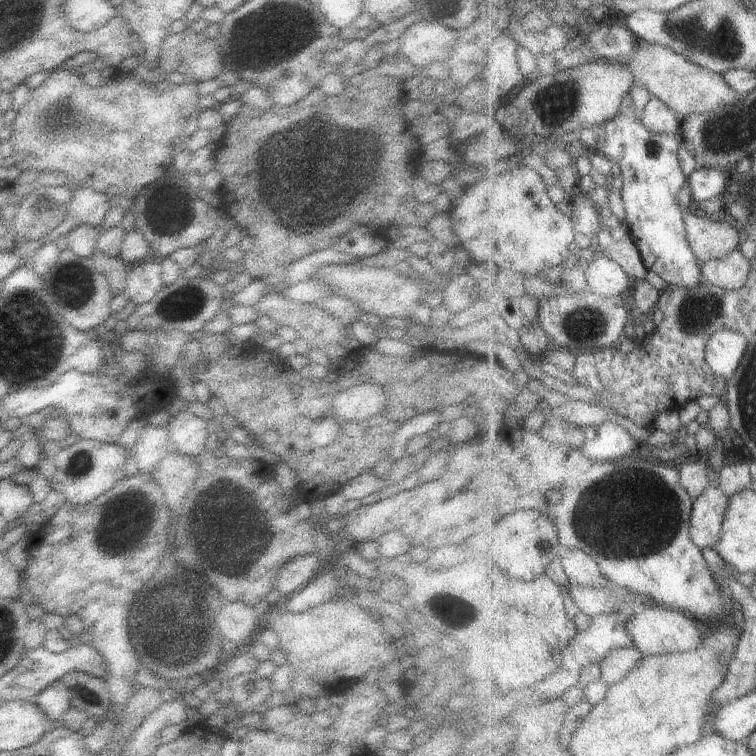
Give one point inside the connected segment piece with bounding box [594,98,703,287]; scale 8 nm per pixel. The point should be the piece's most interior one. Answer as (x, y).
(652, 177)

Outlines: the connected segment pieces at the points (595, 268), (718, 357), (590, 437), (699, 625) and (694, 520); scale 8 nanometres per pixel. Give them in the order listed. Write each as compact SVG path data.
M599 253L588 263L583 274L586 290L604 297L625 296L633 280L618 262Z
M723 329L706 344L706 361L716 373L729 380L738 370L750 347L748 338L739 331Z
M604 420L599 425L585 427L586 439L580 451L588 459L616 461L621 457L643 452L643 444L637 442L623 426Z
M661 606L646 607L633 615L628 620L626 629L634 641L634 646L645 657L693 650L702 643L702 636L705 635L703 622L683 611Z
M717 485L707 487L694 499L690 516L690 535L699 548L713 549L719 540L730 496Z

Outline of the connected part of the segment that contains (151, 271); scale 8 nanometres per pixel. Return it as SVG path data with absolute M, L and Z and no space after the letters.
M141 261L128 272L123 293L132 306L137 306L149 302L163 285L160 264Z

